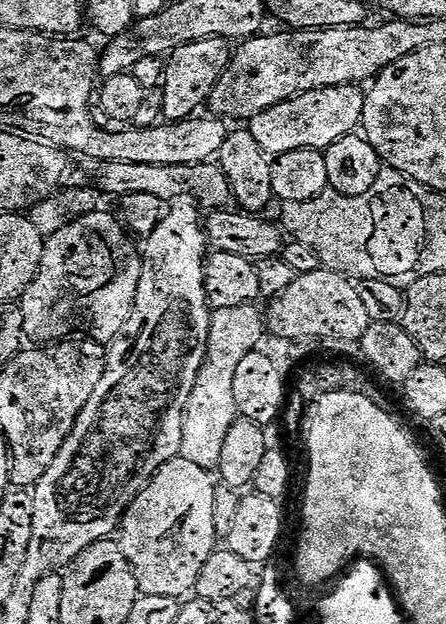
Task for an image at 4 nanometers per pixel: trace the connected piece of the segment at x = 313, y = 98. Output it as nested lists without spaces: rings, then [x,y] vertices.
[[[327,84],[312,85],[311,88],[294,90],[287,96],[278,96],[271,100],[271,104],[264,105],[251,111],[248,117],[242,121],[243,128],[252,135],[259,143],[260,147],[304,147],[318,150],[325,146],[331,139],[347,136],[360,121],[361,98],[359,96],[349,97],[349,93],[344,87],[329,87]]]

